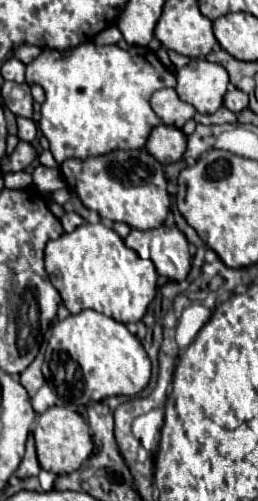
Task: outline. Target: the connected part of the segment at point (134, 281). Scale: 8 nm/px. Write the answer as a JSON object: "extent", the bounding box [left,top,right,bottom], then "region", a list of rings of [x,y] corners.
{"extent":[45,222,158,324],"region":[[[85,222],[71,234],[49,240],[45,246],[45,270],[71,314],[91,308],[121,324],[139,322],[158,290],[158,274],[153,262],[141,260],[137,252],[129,250],[119,234],[103,222]]]}

